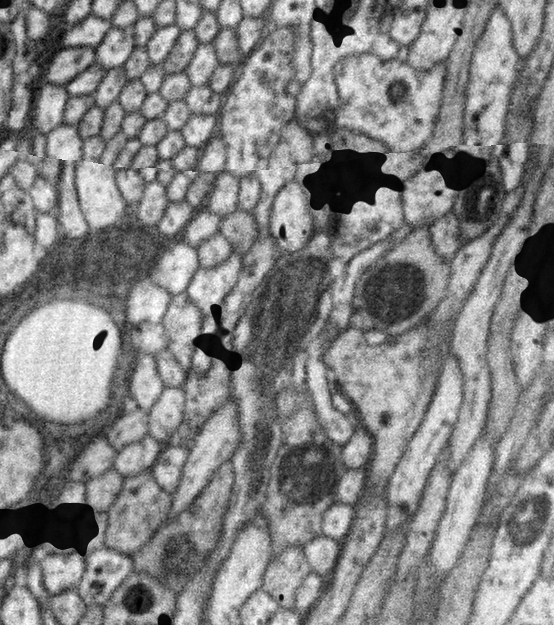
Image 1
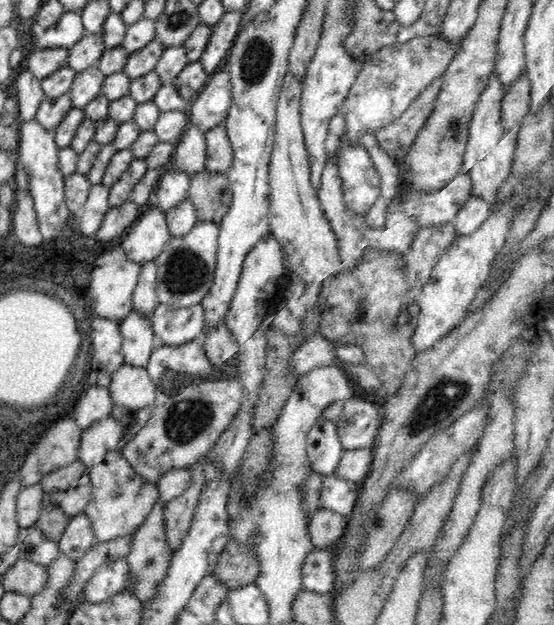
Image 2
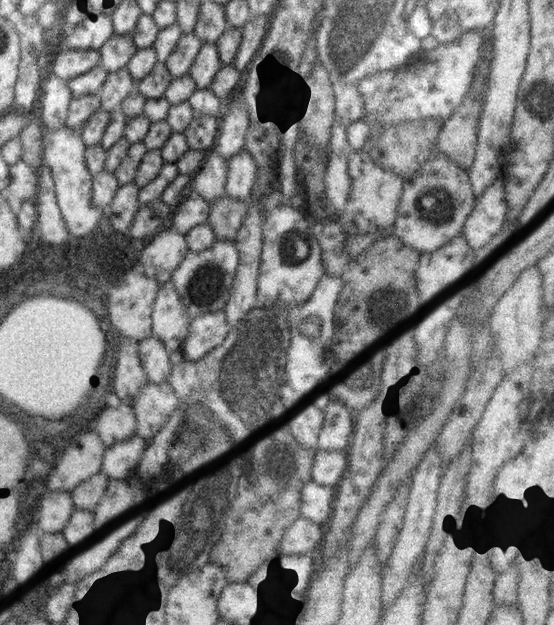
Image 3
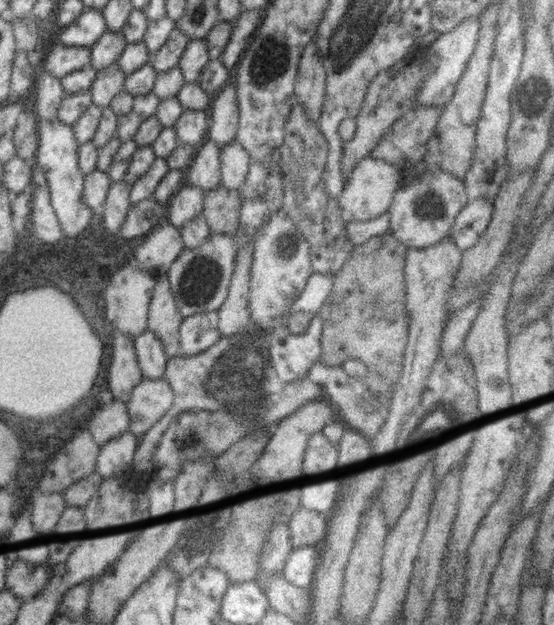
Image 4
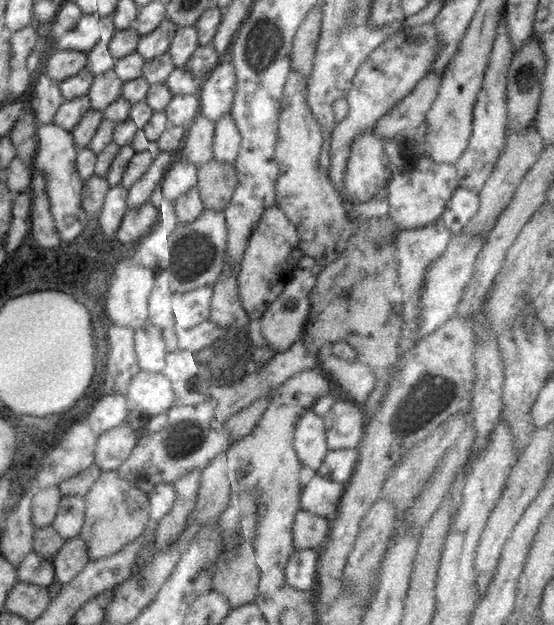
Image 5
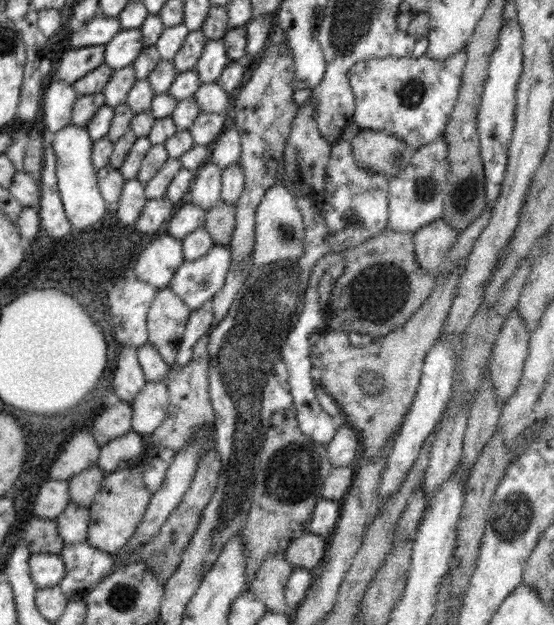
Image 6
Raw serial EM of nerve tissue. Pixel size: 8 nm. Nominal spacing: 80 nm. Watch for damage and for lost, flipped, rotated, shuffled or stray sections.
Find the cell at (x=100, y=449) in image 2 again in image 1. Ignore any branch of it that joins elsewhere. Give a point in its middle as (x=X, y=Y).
(x=138, y=458)

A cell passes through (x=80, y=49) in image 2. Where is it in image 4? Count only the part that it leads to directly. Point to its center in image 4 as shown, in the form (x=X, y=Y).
(x=105, y=52)

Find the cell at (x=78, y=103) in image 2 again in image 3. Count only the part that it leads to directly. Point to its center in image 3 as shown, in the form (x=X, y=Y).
(x=119, y=84)

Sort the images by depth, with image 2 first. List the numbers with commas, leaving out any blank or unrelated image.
2, 5, 4, 3, 6, 1

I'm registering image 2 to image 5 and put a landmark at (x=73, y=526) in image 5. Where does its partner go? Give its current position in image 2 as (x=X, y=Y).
(x=79, y=507)

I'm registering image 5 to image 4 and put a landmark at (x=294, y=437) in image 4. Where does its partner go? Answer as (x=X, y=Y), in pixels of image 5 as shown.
(x=285, y=411)

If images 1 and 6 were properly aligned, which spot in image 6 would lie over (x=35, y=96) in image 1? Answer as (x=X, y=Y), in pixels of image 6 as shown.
(x=50, y=97)

